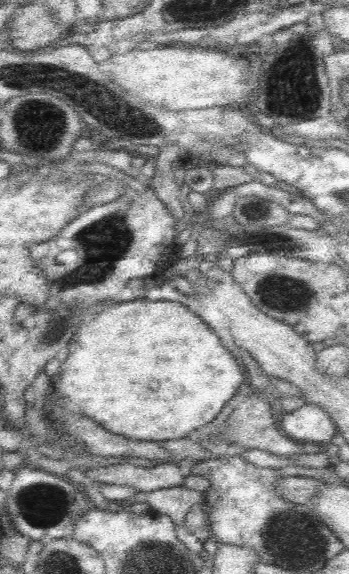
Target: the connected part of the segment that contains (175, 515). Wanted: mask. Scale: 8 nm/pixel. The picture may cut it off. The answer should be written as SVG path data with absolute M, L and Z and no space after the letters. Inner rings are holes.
M183 484L155 491L141 491L133 497L133 501L147 501L153 513L169 517L175 525L183 525L187 513L195 505L204 505L207 502L205 492L189 489Z

